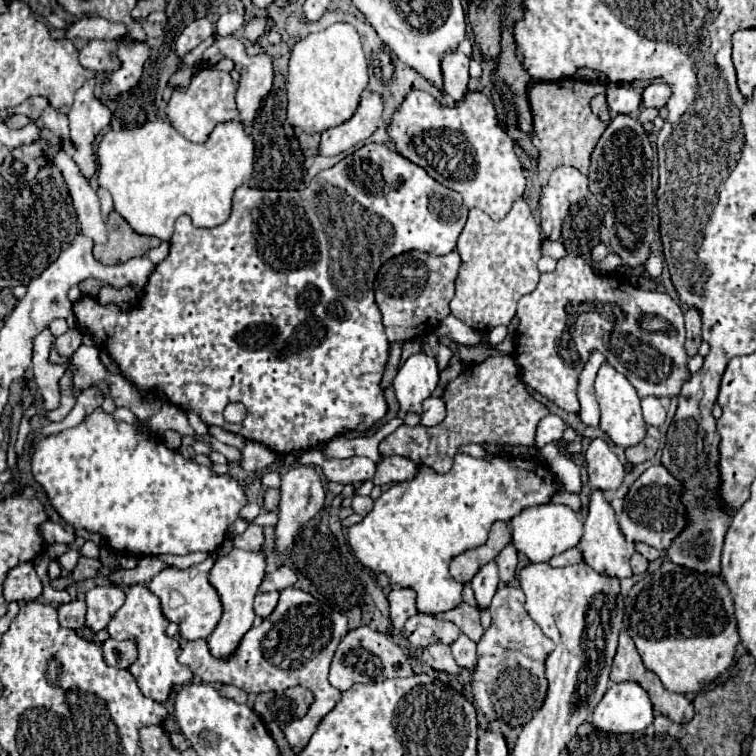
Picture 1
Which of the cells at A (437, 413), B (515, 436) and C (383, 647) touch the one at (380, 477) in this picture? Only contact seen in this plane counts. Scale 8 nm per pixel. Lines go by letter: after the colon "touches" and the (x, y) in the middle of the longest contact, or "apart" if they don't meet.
A: apart
B: touches (401, 456)
C: apart

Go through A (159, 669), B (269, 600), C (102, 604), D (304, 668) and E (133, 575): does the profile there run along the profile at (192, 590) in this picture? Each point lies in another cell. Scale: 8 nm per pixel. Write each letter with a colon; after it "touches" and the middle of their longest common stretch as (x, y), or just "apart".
A: touches (159, 602)
B: apart
C: apart
D: touches (193, 640)
E: touches (156, 574)

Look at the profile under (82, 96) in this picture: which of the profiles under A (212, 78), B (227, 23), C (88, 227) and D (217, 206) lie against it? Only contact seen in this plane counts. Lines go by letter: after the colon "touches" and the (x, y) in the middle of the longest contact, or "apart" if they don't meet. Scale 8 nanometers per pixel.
A: apart
B: apart
C: touches (78, 169)
D: touches (97, 163)

